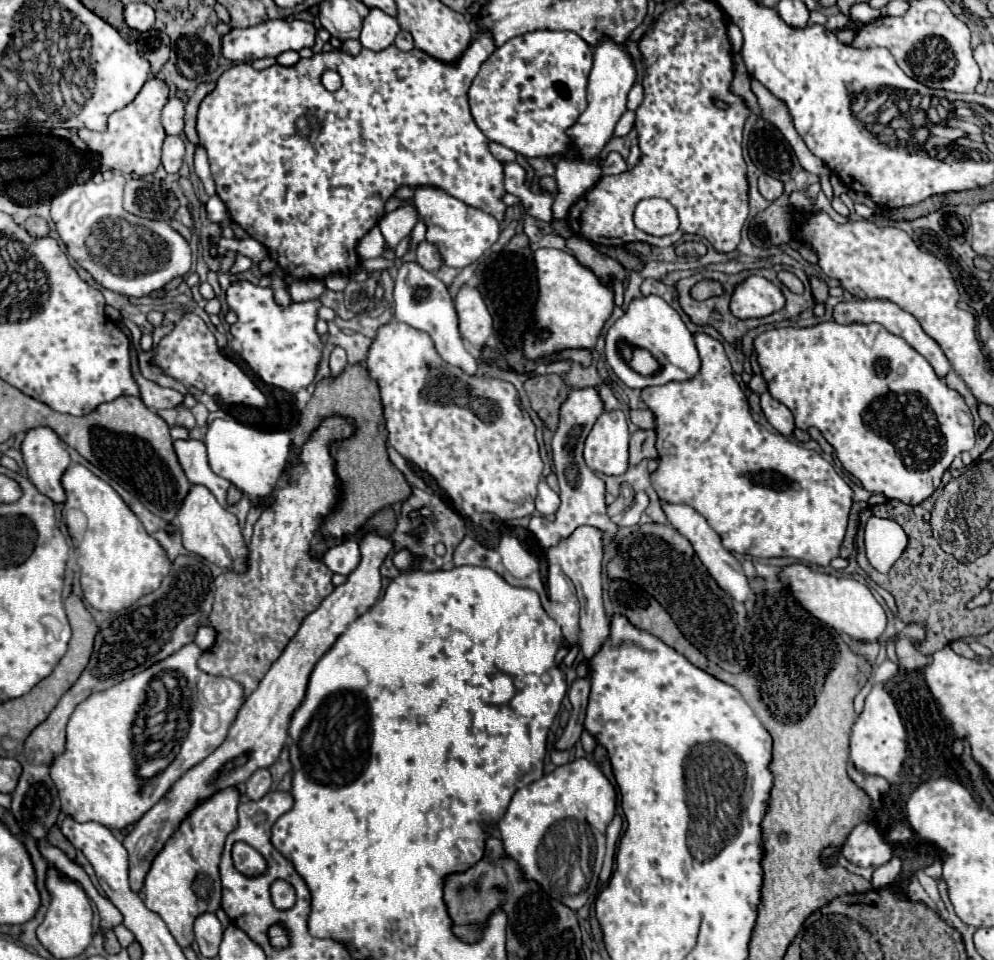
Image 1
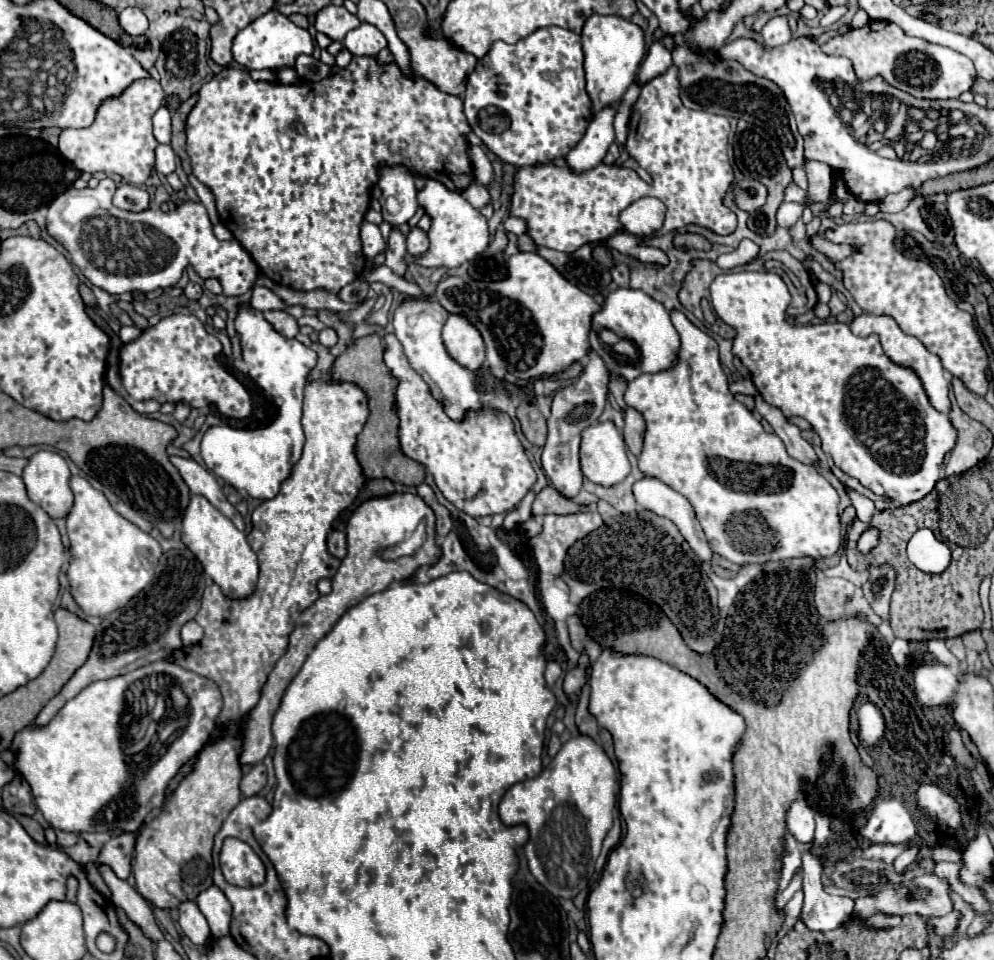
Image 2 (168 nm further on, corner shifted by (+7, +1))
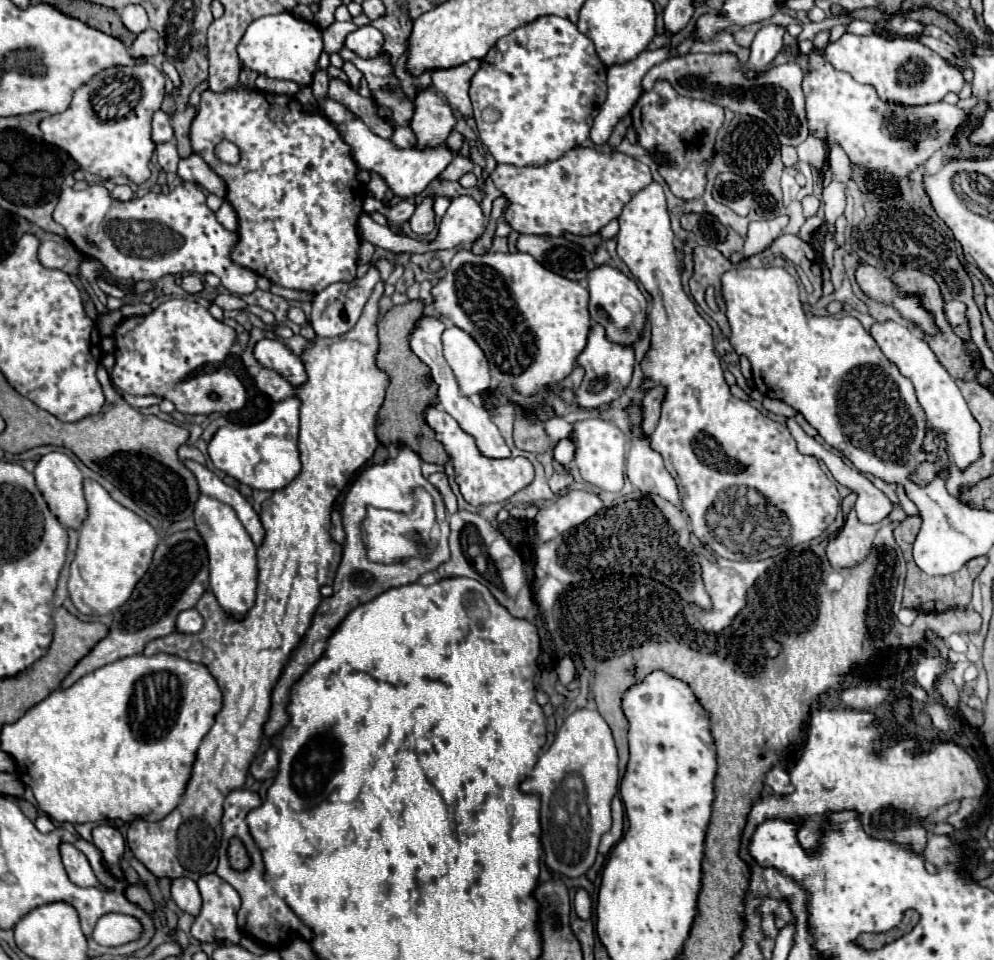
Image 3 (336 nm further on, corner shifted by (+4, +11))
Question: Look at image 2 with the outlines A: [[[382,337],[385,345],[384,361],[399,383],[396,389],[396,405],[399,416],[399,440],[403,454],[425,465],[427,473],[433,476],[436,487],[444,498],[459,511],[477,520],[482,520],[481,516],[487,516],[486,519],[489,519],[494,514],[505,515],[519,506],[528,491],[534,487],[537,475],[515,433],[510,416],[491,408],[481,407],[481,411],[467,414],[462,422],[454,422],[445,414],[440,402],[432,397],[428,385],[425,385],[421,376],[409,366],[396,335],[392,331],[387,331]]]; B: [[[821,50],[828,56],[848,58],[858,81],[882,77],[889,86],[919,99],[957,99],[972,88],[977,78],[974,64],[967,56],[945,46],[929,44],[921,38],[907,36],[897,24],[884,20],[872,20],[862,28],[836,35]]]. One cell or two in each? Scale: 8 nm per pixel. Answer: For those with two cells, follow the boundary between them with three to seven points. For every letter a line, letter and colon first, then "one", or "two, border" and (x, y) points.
A: one
B: one

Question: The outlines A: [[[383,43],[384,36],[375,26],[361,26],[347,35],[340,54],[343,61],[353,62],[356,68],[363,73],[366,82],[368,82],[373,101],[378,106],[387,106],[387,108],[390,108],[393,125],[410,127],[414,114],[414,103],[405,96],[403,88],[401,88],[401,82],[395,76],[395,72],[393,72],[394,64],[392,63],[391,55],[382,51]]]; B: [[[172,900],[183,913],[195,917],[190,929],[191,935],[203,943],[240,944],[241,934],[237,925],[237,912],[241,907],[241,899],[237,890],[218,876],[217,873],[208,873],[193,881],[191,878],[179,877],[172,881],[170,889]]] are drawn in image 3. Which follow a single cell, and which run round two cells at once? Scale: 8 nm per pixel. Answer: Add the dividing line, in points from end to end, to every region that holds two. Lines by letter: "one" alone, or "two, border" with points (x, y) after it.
A: two, border (343, 45), (364, 58), (372, 57), (381, 50)
B: two, border (196, 881), (201, 904), (195, 917)

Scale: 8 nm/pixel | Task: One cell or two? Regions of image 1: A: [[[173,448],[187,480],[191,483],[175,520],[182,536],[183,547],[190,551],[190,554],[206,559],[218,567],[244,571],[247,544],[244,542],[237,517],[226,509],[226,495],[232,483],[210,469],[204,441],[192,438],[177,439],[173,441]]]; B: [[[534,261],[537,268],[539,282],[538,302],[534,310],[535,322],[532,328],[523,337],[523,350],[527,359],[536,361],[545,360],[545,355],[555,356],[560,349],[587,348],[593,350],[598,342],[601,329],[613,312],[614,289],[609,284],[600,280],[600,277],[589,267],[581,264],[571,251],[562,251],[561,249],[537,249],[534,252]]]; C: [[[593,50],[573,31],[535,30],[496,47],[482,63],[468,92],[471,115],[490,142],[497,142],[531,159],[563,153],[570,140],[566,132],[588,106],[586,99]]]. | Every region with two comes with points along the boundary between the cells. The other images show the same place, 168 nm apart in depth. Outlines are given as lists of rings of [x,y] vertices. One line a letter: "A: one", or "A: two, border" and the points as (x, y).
A: two, border (191, 484), (202, 484), (222, 506), (226, 507)
B: one
C: one

